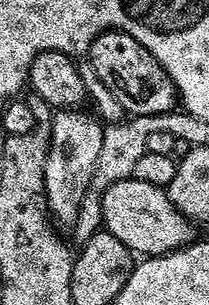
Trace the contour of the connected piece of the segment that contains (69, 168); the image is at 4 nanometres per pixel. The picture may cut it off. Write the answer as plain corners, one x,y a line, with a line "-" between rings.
80,108
56,110
52,115
52,125
46,130
48,146
44,156
44,198
48,201
51,221
57,227
75,227
80,205
92,183
94,164
98,164
98,152
102,148
104,126
91,113
84,112

